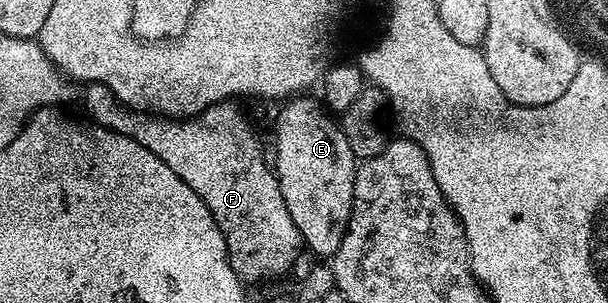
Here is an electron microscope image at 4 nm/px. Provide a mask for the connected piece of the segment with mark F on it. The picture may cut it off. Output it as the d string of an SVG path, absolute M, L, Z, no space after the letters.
M103 84L86 85L83 100L91 111L90 119L102 128L111 128L123 136L133 138L133 142L141 142L145 150L157 154L205 206L209 206L209 214L217 222L221 234L225 238L227 247L227 260L237 274L237 278L244 285L252 286L258 280L267 280L270 276L283 276L295 264L299 256L299 248L304 247L301 234L289 215L289 206L285 206L285 198L281 198L281 186L276 178L272 165L263 157L259 149L259 140L251 129L249 121L243 117L243 112L238 108L238 103L224 102L206 108L198 116L190 118L172 118L160 116L149 112L141 112L137 108L129 108L119 103L115 95Z

